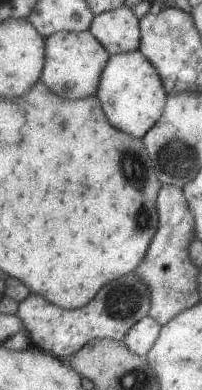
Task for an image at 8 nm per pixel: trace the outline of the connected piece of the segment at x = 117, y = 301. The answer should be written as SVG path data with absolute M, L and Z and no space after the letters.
M133 272L104 284L89 304L73 310L55 306L44 296L32 292L18 303L17 316L23 321L26 335L33 346L62 360L65 355L73 356L93 339L121 341L136 322L148 316L149 309L148 288Z

